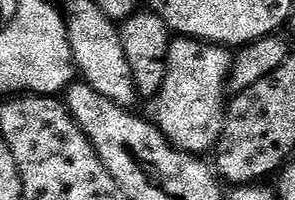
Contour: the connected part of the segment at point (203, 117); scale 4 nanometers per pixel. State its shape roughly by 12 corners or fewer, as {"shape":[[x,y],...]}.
{"shape":[[176,36],[154,124],[172,149],[219,144],[230,48]]}

